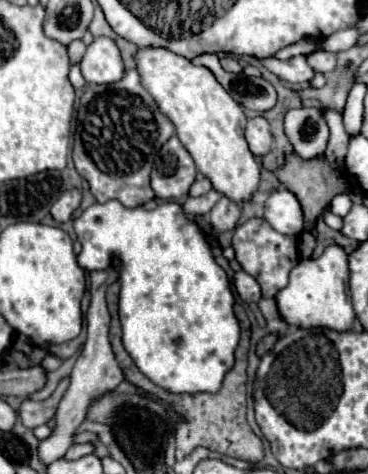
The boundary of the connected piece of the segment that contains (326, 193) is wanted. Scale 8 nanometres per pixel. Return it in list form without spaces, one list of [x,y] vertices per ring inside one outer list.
[[[289,154],[289,156],[285,158],[283,168],[279,168],[275,176],[277,176],[277,180],[279,180],[287,190],[291,190],[291,192],[297,196],[297,200],[299,200],[299,204],[301,204],[301,208],[303,208],[303,214],[305,214],[305,230],[307,230],[307,232],[315,230],[315,222],[317,222],[317,218],[323,214],[323,210],[329,206],[331,198],[337,196],[337,194],[341,194],[341,192],[345,190],[345,184],[343,184],[345,178],[339,176],[333,168],[329,168],[327,162],[323,164],[323,156],[313,158],[313,160],[303,160],[303,158],[299,158],[297,154]]]

